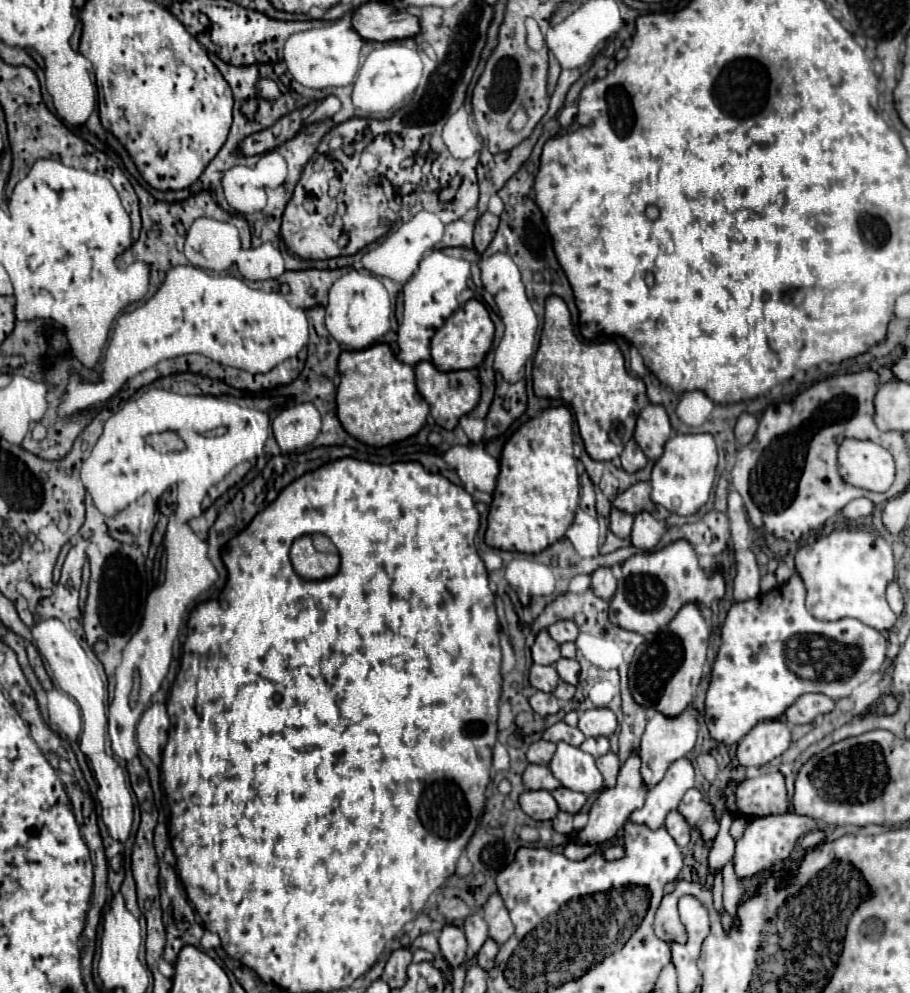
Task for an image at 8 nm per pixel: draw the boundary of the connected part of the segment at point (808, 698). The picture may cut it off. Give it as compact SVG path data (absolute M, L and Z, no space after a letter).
M804 693L796 703L792 703L786 713L784 719L790 725L798 725L798 723L810 723L816 719L816 715L820 713L830 713L834 709L834 701L822 693Z

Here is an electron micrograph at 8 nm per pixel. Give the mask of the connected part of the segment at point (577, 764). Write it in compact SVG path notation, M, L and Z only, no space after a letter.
M558 743L556 753L550 761L550 771L562 783L562 787L580 791L584 795L590 795L604 787L594 757L568 743Z

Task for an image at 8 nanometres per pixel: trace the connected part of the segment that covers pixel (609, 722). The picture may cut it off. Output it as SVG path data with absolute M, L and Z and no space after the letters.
M588 709L580 715L578 729L586 737L610 737L616 731L616 715L610 709Z

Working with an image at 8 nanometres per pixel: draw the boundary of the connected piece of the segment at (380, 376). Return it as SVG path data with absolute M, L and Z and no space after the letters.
M376 343L360 351L342 351L338 359L340 385L336 393L338 419L354 439L384 447L412 437L428 417L428 403L418 397L414 369L394 357L386 343Z

